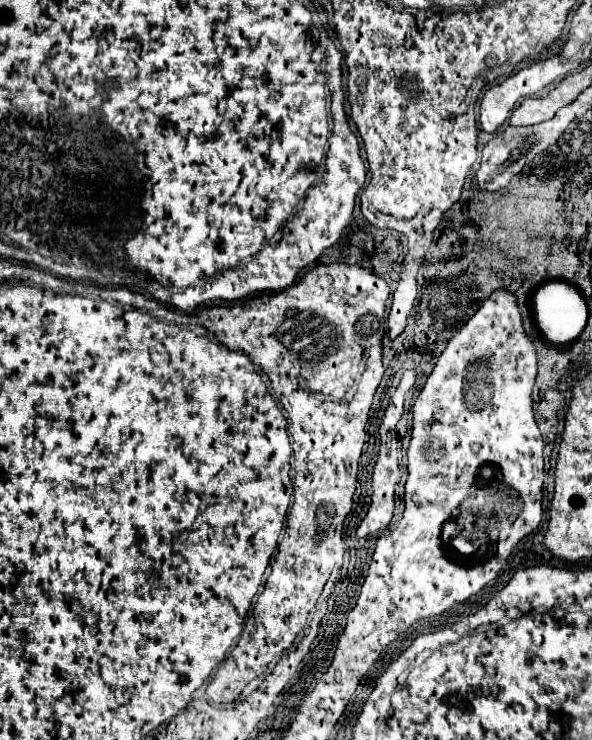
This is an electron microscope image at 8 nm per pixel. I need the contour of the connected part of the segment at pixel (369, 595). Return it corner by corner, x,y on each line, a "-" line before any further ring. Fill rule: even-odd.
498,289
494,291
482,305
480,309
474,313
474,317
448,341
448,347
442,351
434,371
428,375
414,407
412,407
412,415
414,415
414,425
412,425
412,439
410,439
410,447
408,447
408,479
406,479
406,493
402,498
396,498
395,511
389,526
391,528
389,534
383,535
378,539
374,555
372,555
372,563
368,567
366,579
360,587
360,595
356,597
358,603
354,607
352,603
352,621
350,627
344,631
342,635
342,657
344,661
352,663
352,667
360,673
364,669
370,669
376,662
384,649
396,639
396,633
406,631
410,625
414,625
420,619
426,617
436,617
442,615
444,611
448,611
450,607
454,607
456,603
462,603
466,599
470,599
474,593
478,593
482,587
486,587
490,581
495,580
505,563
502,559
508,559
514,551
514,547
530,533
534,533
540,523
542,523
542,501
543,501
543,481
544,481
544,457
542,443
542,435
540,429
534,421
532,415
532,385
536,379
536,351
534,351
534,343
528,339
528,335
524,333
522,327
522,317
520,317
520,309
516,303
516,297
506,291
506,289

